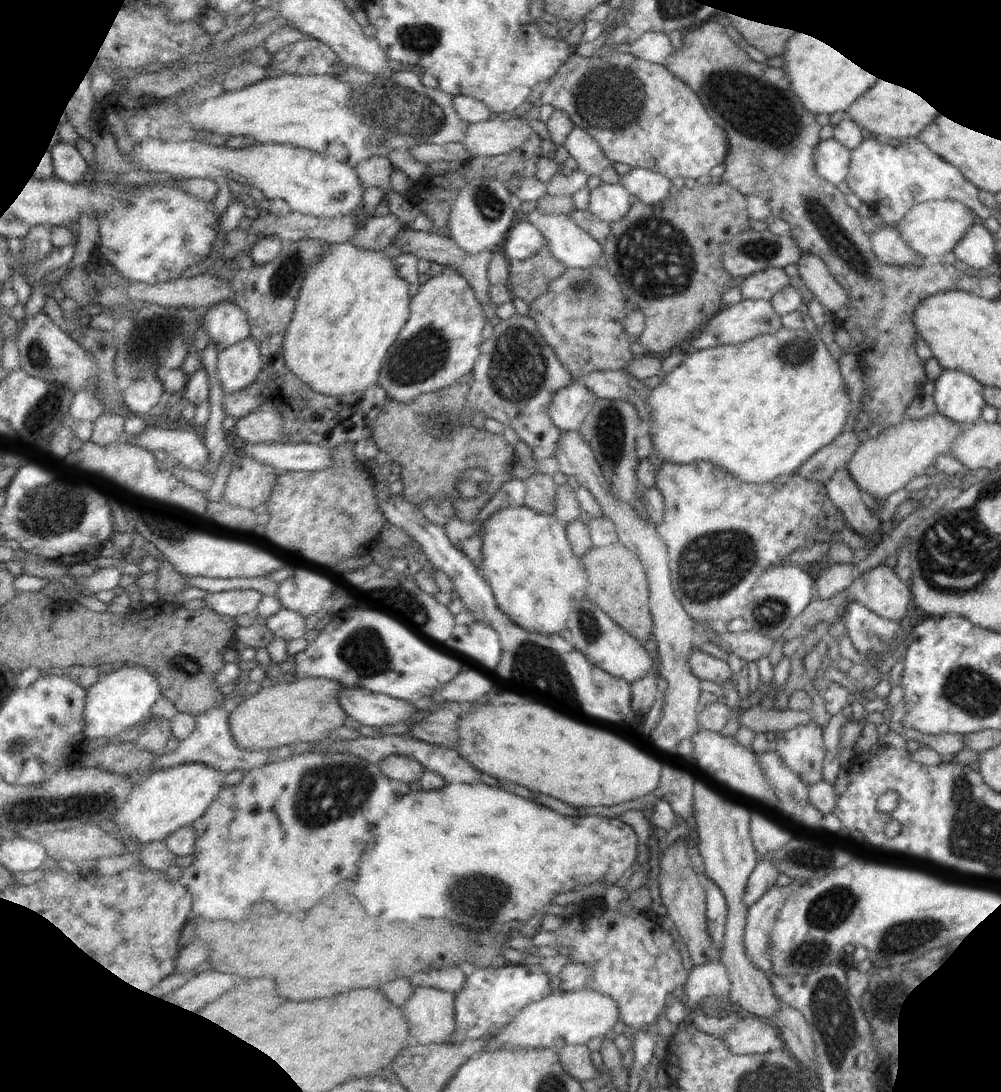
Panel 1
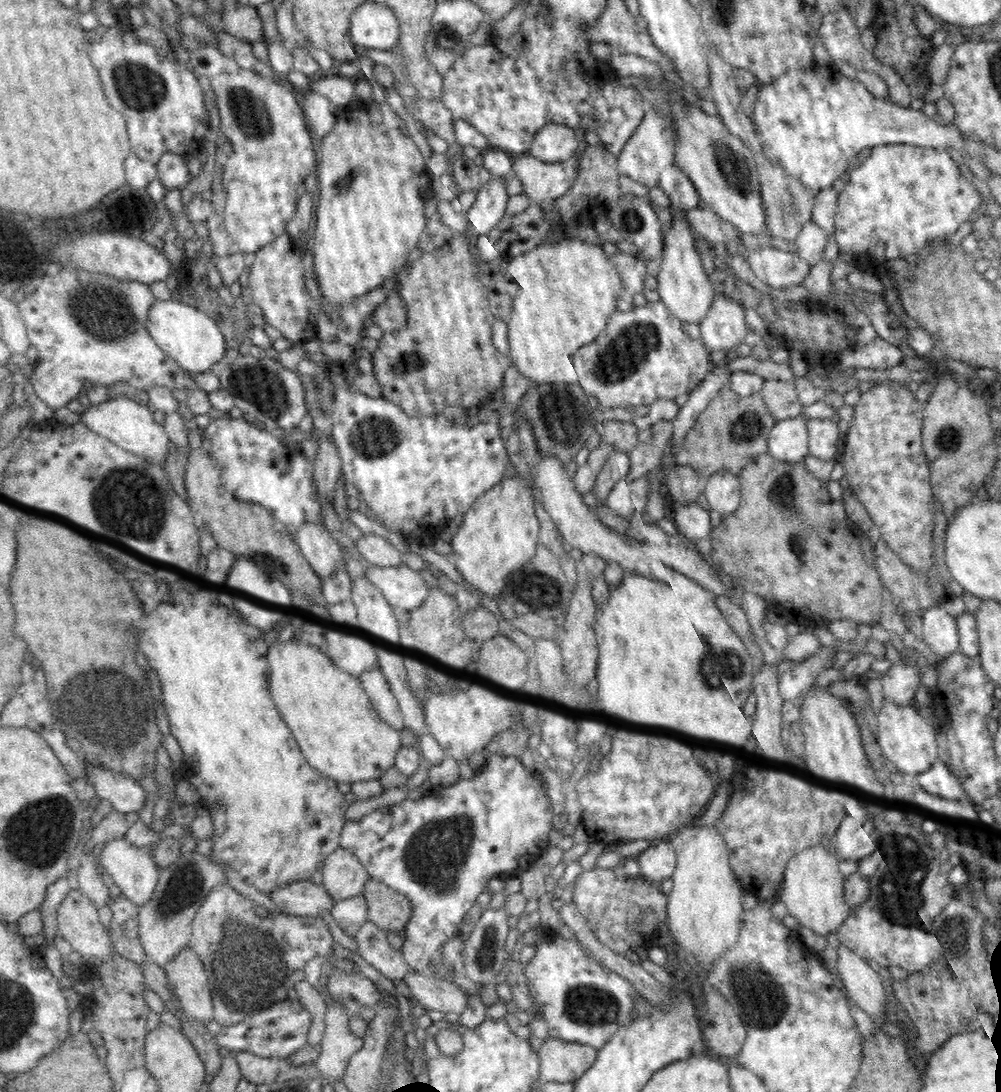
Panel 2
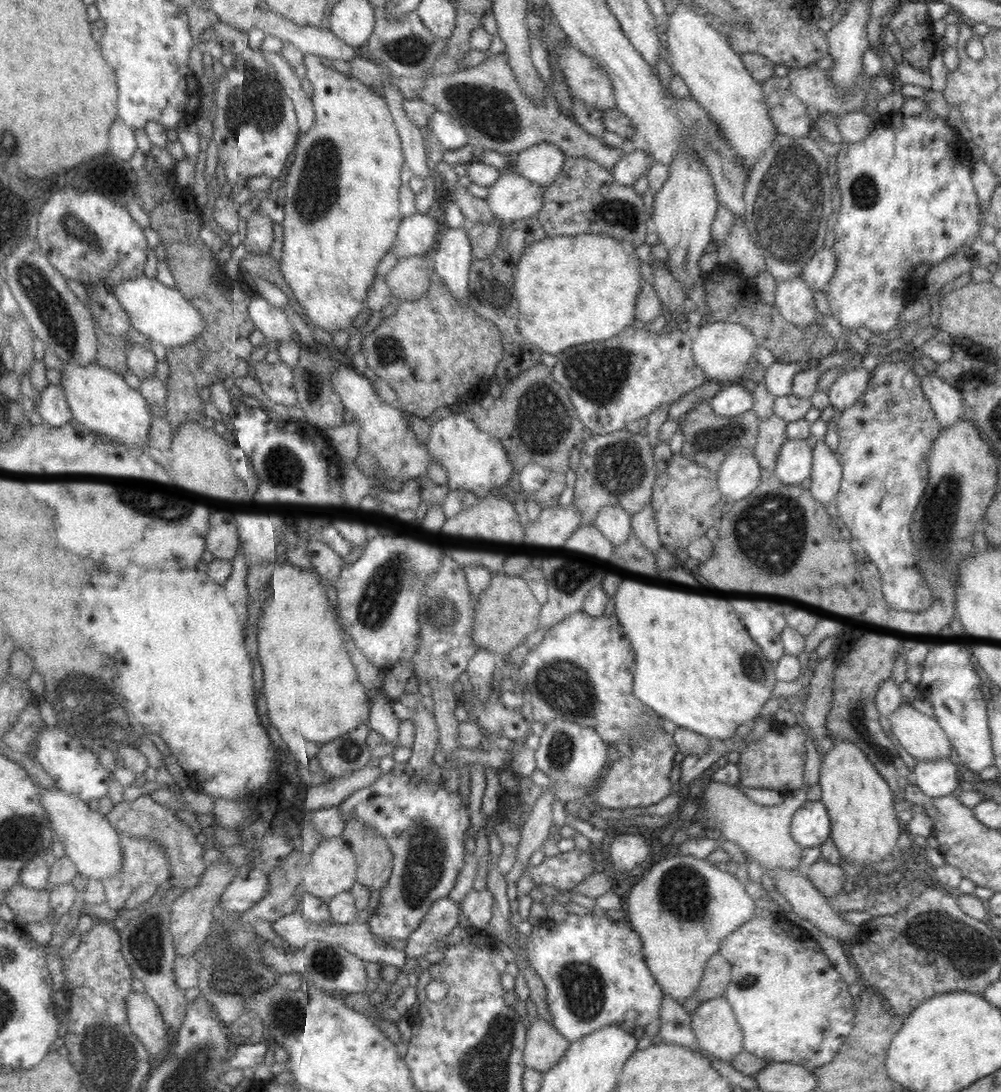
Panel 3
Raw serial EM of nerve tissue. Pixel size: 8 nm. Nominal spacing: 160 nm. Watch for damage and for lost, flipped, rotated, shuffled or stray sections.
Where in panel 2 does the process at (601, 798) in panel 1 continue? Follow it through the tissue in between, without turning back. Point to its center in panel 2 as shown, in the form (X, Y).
(328, 711)

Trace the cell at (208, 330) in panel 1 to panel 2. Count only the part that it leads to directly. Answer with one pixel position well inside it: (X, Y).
(555, 143)

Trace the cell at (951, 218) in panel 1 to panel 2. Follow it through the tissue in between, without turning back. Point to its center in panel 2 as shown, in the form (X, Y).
(906, 740)

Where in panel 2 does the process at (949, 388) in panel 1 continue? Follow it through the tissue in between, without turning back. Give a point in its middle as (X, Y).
(854, 839)

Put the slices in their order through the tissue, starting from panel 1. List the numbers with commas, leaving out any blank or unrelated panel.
1, 3, 2

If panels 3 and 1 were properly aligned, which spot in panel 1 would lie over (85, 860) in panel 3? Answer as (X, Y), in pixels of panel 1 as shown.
(615, 1020)

